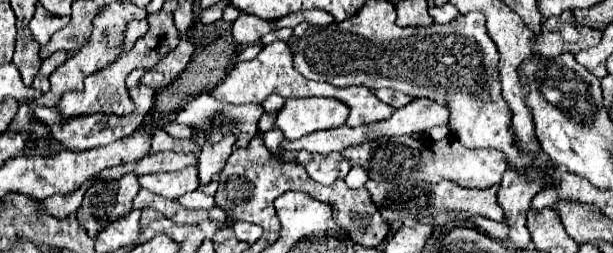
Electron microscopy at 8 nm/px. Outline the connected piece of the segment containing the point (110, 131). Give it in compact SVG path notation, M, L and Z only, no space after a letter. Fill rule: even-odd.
M32 103L32 107L36 111L36 117L50 127L52 137L60 139L60 143L64 143L64 147L70 151L86 151L86 149L94 149L100 145L110 145L110 143L130 135L128 129L136 131L138 125L142 123L140 115L118 117L118 115L94 113L88 117L74 117L62 125L60 121L56 121L56 119L60 119L56 115L58 113L56 109L38 107L34 103ZM124 129L126 129L126 133L124 133ZM90 137L94 141L90 141Z

